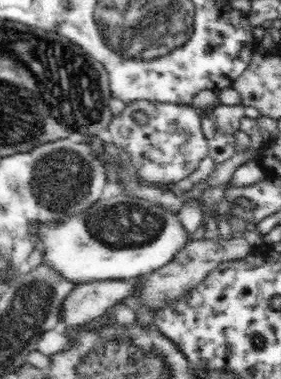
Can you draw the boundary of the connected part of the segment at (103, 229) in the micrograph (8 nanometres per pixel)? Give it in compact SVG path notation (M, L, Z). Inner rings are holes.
M134 195L105 196L60 222L34 222L29 226L29 234L40 238L44 260L51 268L65 280L78 285L104 280L135 280L140 275L148 276L170 262L186 242L190 241L178 218L178 212L172 213Z

